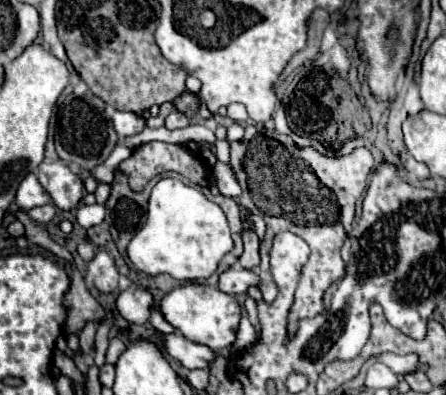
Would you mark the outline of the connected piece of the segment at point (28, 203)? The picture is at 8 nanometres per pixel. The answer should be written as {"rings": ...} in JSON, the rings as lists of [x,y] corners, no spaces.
{"rings":[[[28,173],[22,183],[18,185],[18,191],[16,191],[16,205],[22,209],[22,211],[30,211],[38,205],[46,205],[50,201],[50,195],[44,191],[44,187],[40,185],[40,181],[36,179],[34,173]]]}

